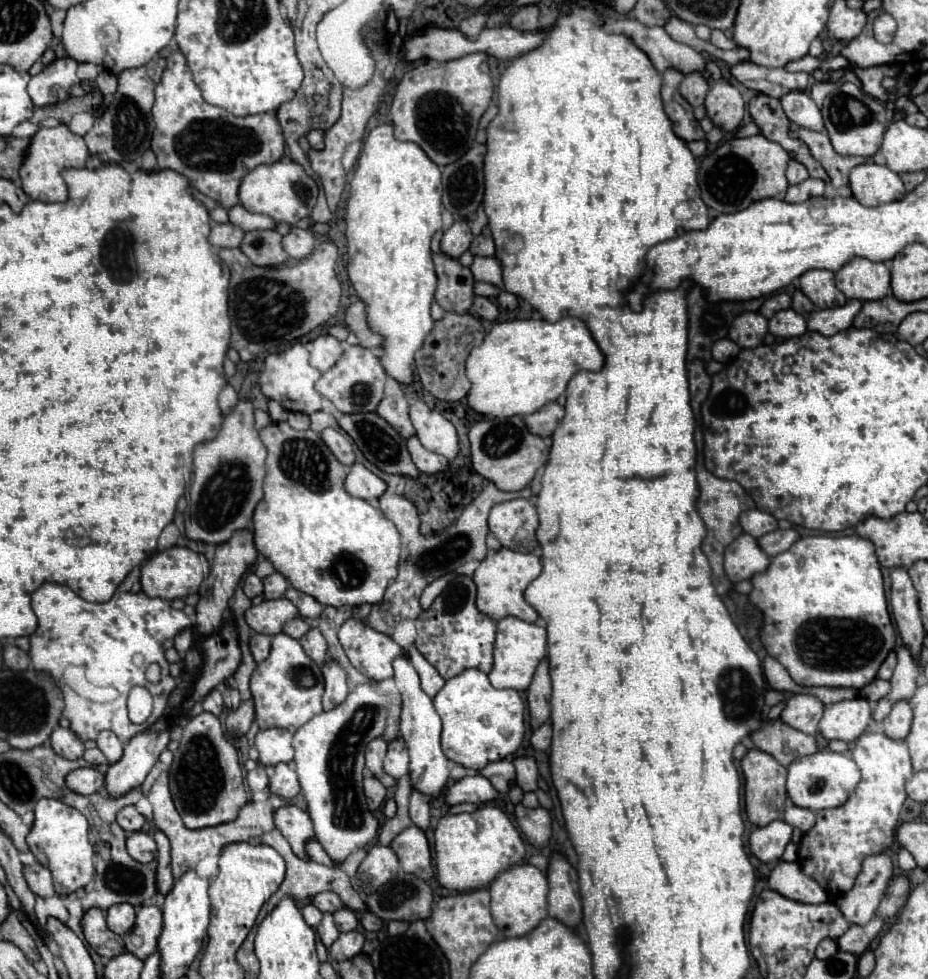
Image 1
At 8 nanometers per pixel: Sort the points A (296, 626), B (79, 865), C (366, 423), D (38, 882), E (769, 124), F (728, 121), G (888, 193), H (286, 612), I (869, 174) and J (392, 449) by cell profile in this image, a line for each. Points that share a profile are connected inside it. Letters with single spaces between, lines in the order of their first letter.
A
B
C J
D
E
F
G I
H

